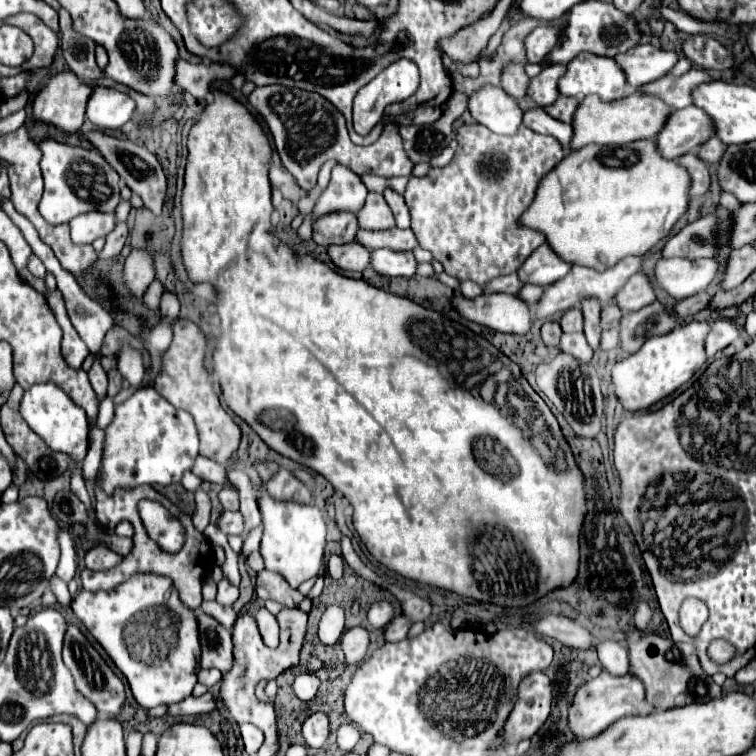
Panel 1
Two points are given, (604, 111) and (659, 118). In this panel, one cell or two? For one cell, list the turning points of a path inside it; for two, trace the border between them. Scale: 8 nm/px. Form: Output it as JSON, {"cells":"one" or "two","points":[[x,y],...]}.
{"cells":"one","points":[[632,115]]}

